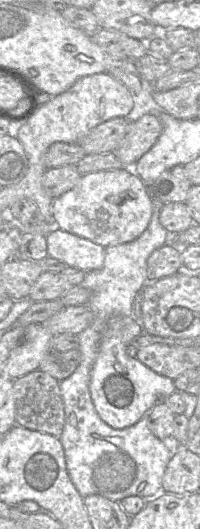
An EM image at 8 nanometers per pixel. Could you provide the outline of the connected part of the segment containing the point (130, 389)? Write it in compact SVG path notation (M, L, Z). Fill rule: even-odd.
M131 317L112 319L99 346L94 362L89 390L100 418L114 429L123 429L137 423L157 402L165 402L176 391L174 381L157 374L137 358L129 357L126 347L144 331Z

